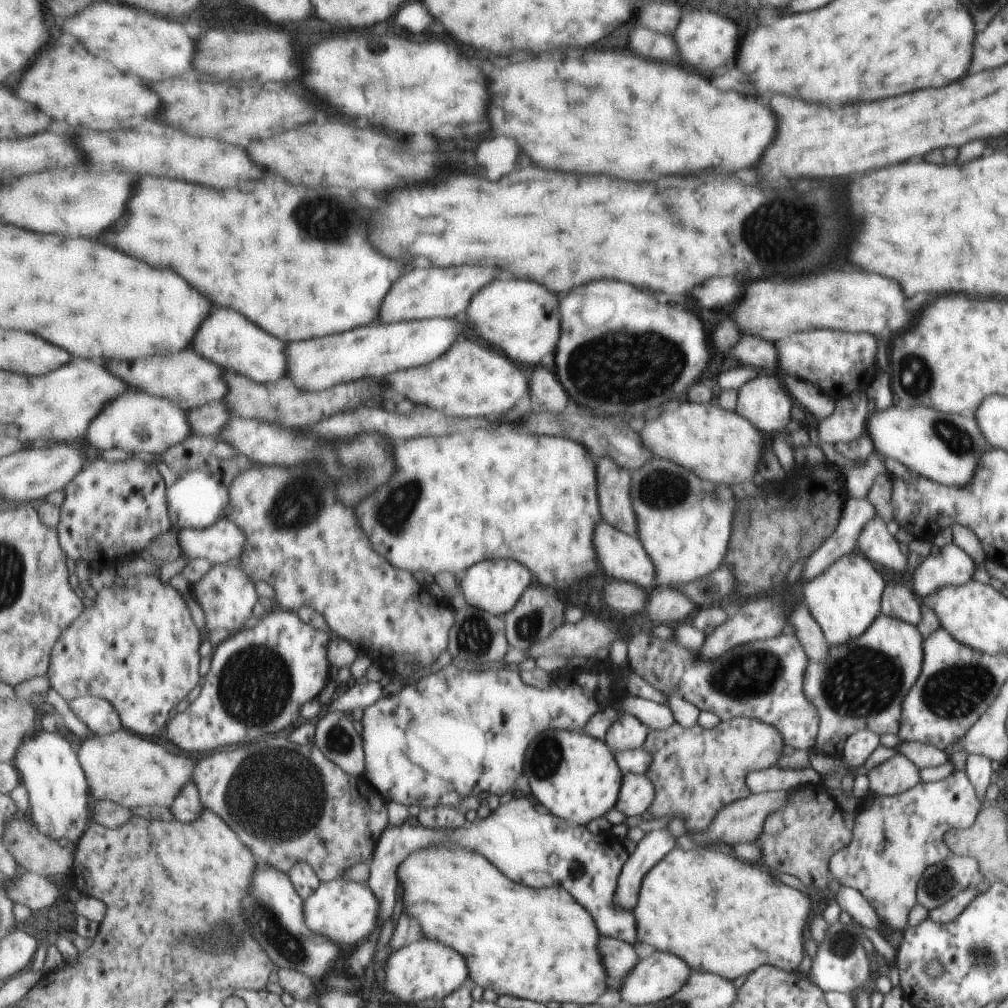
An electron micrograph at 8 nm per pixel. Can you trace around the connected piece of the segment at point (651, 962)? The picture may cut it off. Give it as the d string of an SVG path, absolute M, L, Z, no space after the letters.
M653 951L646 958L638 958L634 967L619 981L620 1000L625 1000L631 1007L663 1001L664 998L672 997L677 990L683 988L687 984L689 976L691 976L689 966L677 955Z

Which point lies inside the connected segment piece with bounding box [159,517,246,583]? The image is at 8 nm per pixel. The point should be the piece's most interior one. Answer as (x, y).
(222, 542)

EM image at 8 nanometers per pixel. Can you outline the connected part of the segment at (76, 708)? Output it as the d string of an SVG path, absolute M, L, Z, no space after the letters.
M87 694L67 704L94 734L107 736L124 728L120 714L108 700Z

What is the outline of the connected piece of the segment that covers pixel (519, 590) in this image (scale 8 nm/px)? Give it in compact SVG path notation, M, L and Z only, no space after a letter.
M489 559L473 564L459 577L458 585L465 603L493 616L503 616L514 608L529 582L531 582L531 574L519 562Z

